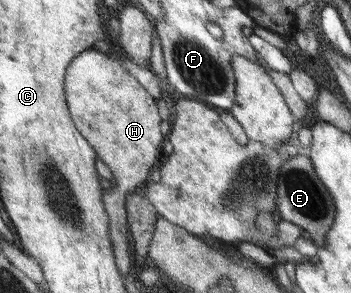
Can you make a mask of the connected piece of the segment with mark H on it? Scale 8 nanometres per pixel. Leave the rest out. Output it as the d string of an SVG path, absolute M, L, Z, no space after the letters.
M88 50L81 53L71 65L67 77L67 94L71 105L72 115L76 125L83 131L88 141L96 148L100 159L108 165L115 178L114 188L105 195L108 217L111 217L111 238L116 255L116 265L121 273L128 273L132 269L132 246L127 222L127 209L125 203L127 197L136 188L145 185L149 180L152 170L158 166L162 158L162 145L165 136L160 132L162 118L158 114L157 100L124 68L118 60L110 58L100 50Z

